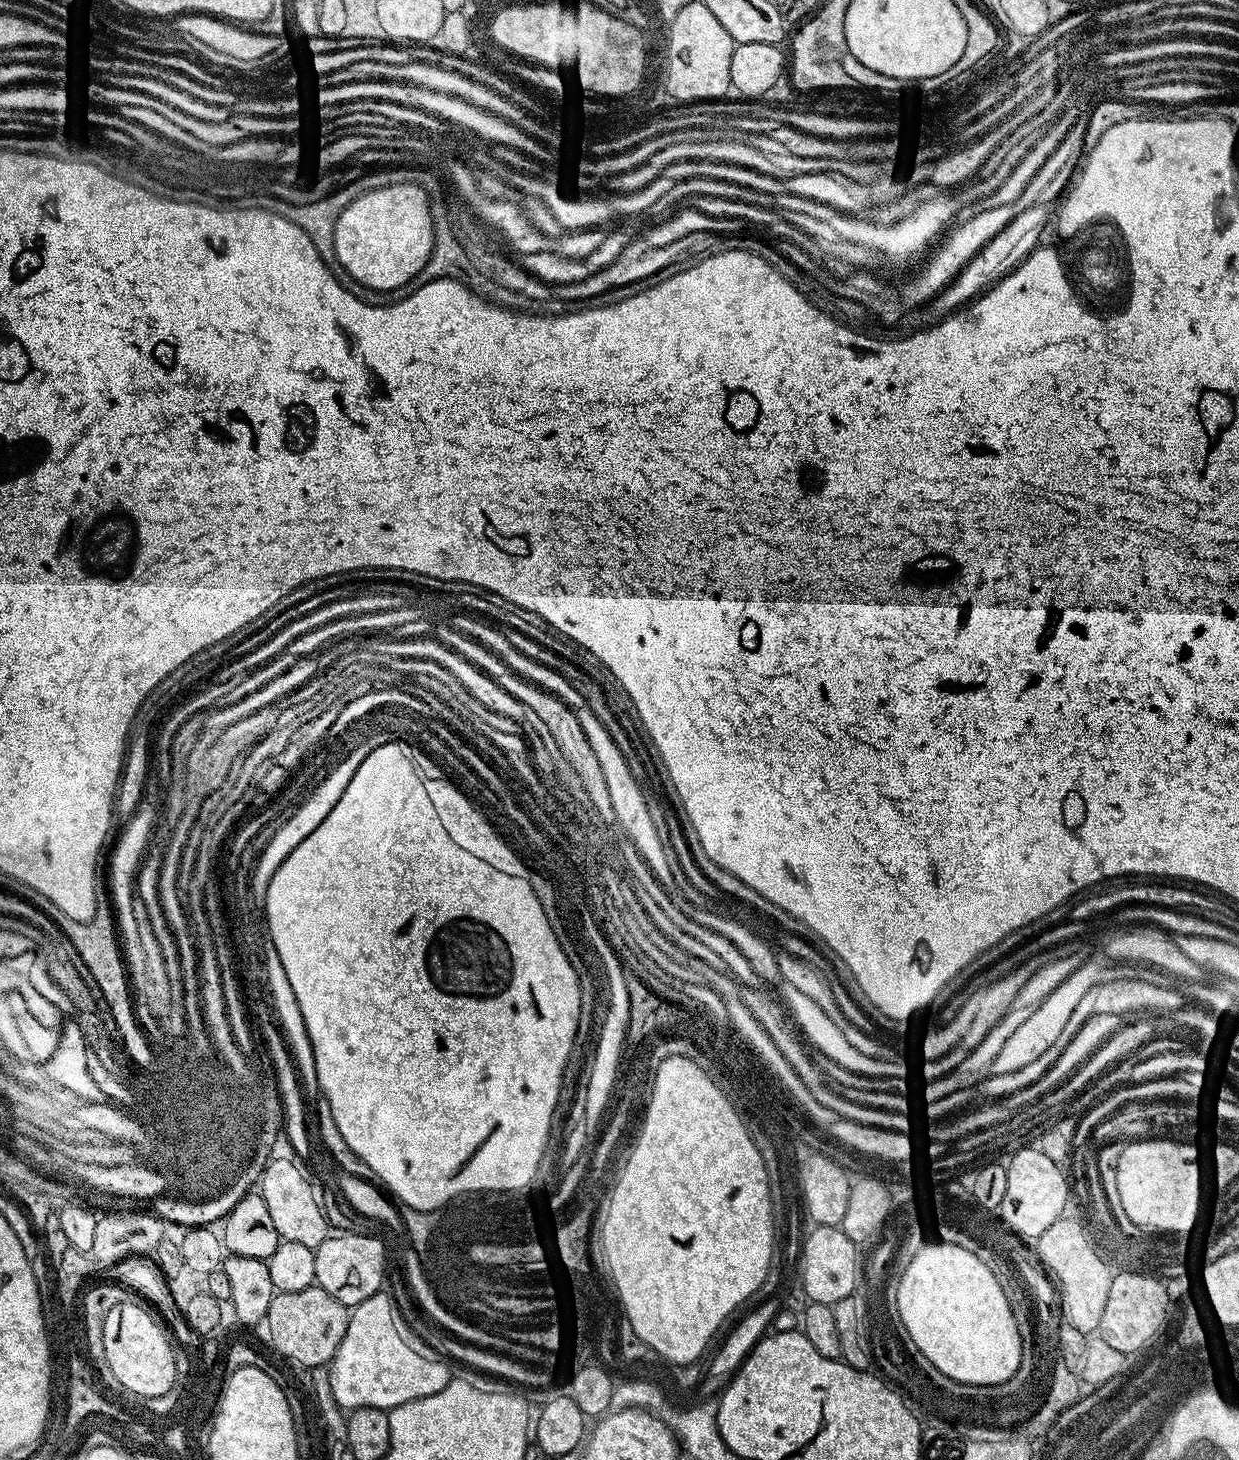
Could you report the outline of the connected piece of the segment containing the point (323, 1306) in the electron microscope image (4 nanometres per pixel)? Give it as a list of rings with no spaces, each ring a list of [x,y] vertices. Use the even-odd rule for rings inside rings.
[[[315,1284],[306,1290],[275,1293],[264,1319],[268,1334],[277,1352],[306,1370],[325,1366],[337,1352],[351,1316],[349,1307],[331,1298]]]

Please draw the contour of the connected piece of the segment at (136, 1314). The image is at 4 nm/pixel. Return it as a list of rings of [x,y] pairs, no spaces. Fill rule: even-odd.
[[[136,1300],[122,1302],[105,1315],[103,1363],[108,1364],[118,1381],[134,1394],[146,1396],[167,1394],[174,1386],[176,1378],[175,1358],[176,1352],[169,1333],[143,1303]]]

